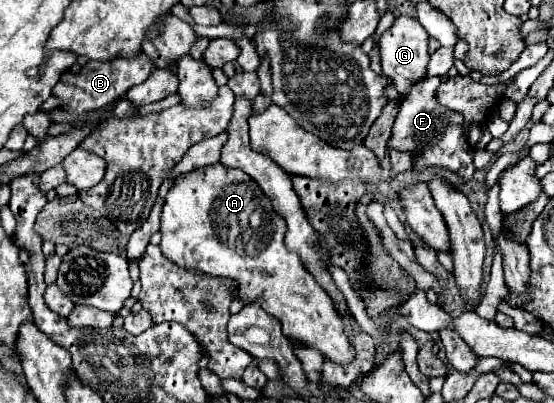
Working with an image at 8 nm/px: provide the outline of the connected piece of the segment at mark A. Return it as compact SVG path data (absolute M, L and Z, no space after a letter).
M216 162L212 166L196 168L188 174L178 176L174 186L170 188L164 208L162 208L160 234L162 234L160 248L174 264L178 264L182 268L200 270L210 276L232 278L238 284L238 298L242 298L244 302L262 298L262 308L280 320L282 332L290 340L304 342L304 344L320 350L326 358L330 358L332 362L338 362L338 364L348 364L356 356L356 352L348 344L340 316L334 310L330 296L308 274L308 270L302 266L300 258L286 250L284 220L272 210L268 196L260 190L260 186L252 178L248 178L246 172L232 170L232 168L226 168L220 162Z

